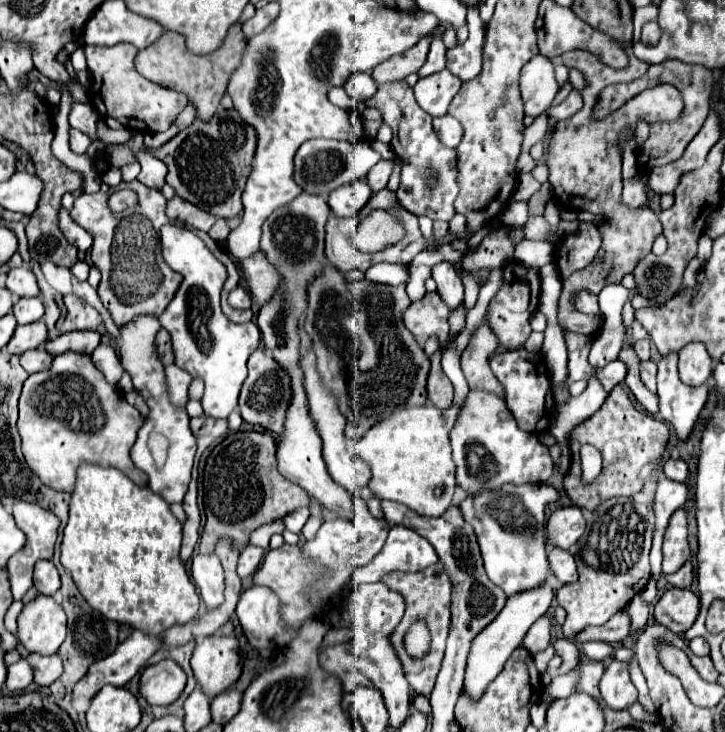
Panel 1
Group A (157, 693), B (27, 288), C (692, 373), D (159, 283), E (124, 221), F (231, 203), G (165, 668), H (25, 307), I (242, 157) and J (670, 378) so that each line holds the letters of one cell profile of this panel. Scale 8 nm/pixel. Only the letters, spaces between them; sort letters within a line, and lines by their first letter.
A G
B
C
D E
F I
H
J

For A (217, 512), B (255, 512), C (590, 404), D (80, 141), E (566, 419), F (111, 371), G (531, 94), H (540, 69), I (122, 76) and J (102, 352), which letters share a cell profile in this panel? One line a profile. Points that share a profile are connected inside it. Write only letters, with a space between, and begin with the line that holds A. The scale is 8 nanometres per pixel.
A B
C E
D
F J
G H
I

